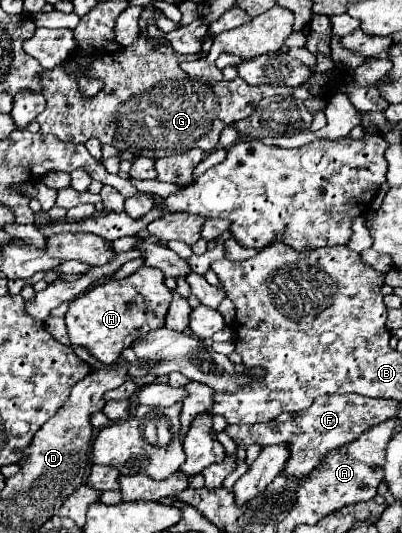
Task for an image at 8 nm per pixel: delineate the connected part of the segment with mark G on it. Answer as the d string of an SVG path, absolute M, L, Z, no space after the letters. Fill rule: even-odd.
M140 35L138 41L132 43L130 47L122 47L116 53L104 53L96 57L92 65L78 67L72 65L72 59L60 63L56 65L56 69L42 73L42 85L46 89L44 91L46 109L36 117L36 121L40 123L40 131L52 133L62 141L70 143L86 143L90 137L96 137L102 143L114 145L116 149L126 149L132 155L146 155L152 159L184 153L192 147L212 151L218 147L218 139L224 125L230 125L238 119L252 115L252 111L264 97L280 93L280 89L272 89L270 85L252 87L244 79L214 83L212 79L190 77L180 69L180 63L184 59L186 57L176 53L172 47L152 47L152 43L146 41L144 35ZM82 75L102 79L104 89L100 89L96 97L84 97L84 93L80 93L78 87L78 77Z

